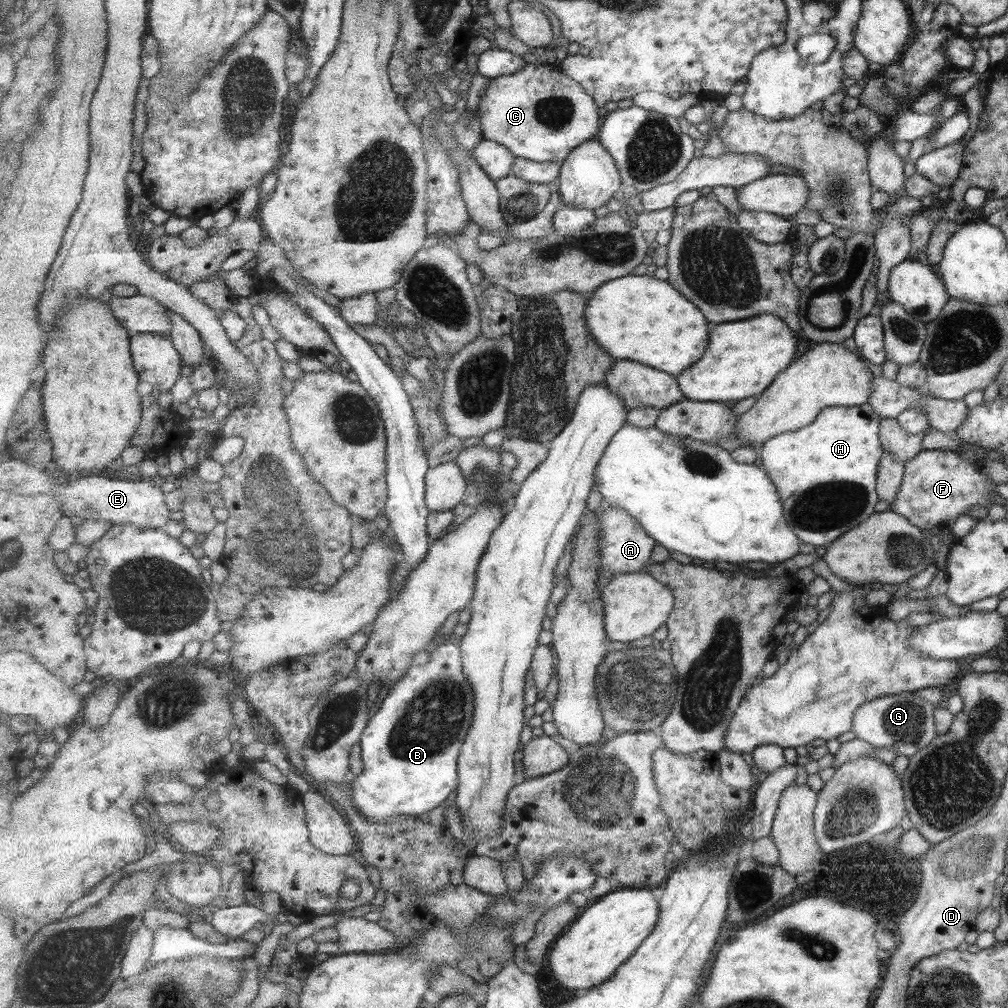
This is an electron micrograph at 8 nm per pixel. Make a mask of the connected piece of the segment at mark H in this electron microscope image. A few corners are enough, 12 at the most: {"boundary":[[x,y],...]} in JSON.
{"boundary":[[821,409],[761,446],[802,544],[875,513],[880,417]]}

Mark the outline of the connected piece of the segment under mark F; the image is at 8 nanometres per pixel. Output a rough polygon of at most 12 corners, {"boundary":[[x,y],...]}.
{"boundary":[[954,451],[904,462],[888,510],[927,532],[985,507],[994,483]]}

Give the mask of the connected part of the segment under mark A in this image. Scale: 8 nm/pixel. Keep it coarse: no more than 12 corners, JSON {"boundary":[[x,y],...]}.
{"boundary":[[622,508],[599,509],[600,574],[641,572],[657,540]]}

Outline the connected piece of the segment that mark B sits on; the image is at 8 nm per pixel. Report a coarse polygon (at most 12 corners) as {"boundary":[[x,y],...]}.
{"boundary":[[461,640],[387,694],[352,801],[417,818],[460,785],[474,721]]}

